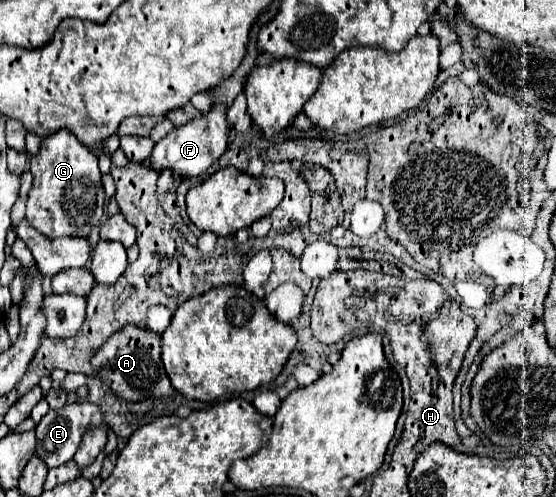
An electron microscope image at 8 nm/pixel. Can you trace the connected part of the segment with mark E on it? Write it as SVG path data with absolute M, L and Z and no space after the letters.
M70 403L58 411L50 411L38 425L36 425L36 455L48 465L48 469L54 469L58 465L64 465L74 459L74 453L82 441L82 435L88 427L96 427L102 423L102 411L100 407L92 403Z

